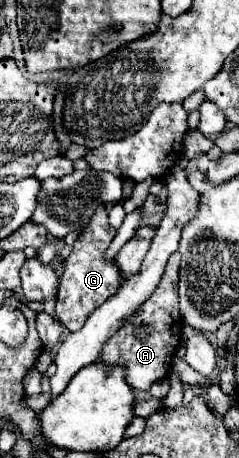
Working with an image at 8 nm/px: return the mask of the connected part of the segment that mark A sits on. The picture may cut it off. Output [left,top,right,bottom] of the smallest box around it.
[101,255,183,391]

